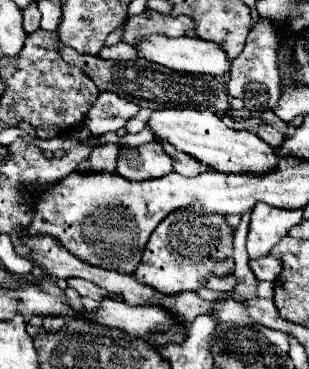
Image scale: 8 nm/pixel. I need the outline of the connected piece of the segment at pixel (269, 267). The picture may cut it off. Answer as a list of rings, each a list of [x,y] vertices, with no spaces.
[[[267,255],[261,259],[251,259],[249,265],[259,281],[275,282],[281,272],[281,259],[273,257],[273,255]]]

